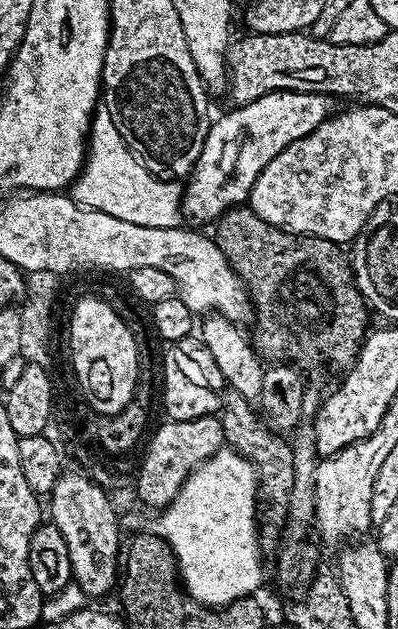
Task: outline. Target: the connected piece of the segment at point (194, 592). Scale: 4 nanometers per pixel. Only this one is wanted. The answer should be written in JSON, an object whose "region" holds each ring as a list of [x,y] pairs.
{"region":[[[221,449],[216,451],[204,462],[197,471],[182,485],[182,489],[178,493],[178,497],[171,505],[163,508],[159,512],[160,515],[156,519],[154,531],[161,538],[169,543],[170,549],[176,558],[179,567],[179,582],[182,584],[183,590],[187,592],[189,600],[196,600],[200,604],[207,607],[221,609],[236,600],[241,600],[245,596],[251,596],[253,593],[259,592],[260,582],[264,579],[264,567],[260,564],[260,539],[256,536],[256,515],[258,519],[258,488],[256,485],[256,470],[252,467],[249,459],[244,459],[237,451],[231,449]]]}

